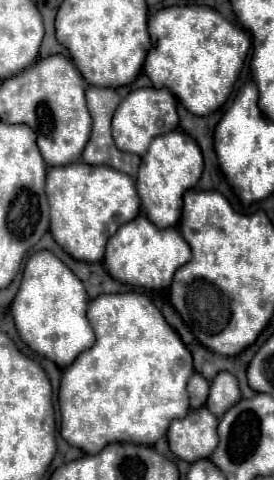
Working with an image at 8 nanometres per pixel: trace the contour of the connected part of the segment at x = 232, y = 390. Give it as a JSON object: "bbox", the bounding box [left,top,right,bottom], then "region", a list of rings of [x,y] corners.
{"bbox":[207,373,241,417],"region":[[[219,373],[211,383],[207,407],[209,411],[213,411],[213,415],[221,417],[239,399],[241,399],[241,391],[237,379],[231,373]]]}

